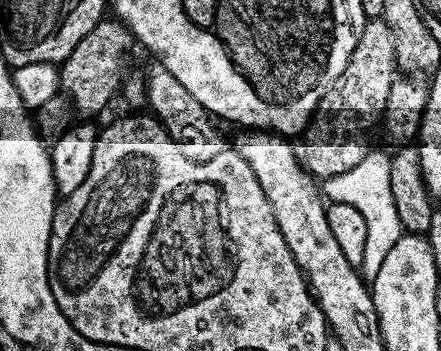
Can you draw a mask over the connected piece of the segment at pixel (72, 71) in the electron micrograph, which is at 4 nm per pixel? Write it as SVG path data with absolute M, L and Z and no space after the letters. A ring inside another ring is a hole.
M104 18L98 20L73 46L73 50L58 65L59 87L62 95L71 102L71 107L80 117L95 118L98 112L103 112L107 108L107 103L120 91L125 79L123 67L127 64L127 55L131 52L131 47L136 47L137 41L127 29L127 25L118 18Z

